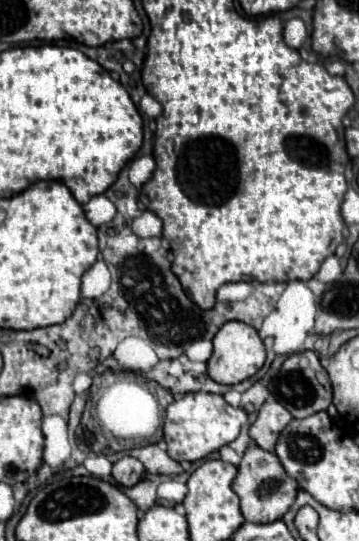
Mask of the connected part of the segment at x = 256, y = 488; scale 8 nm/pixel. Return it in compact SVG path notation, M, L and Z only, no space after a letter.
M260 447L246 449L238 465L238 475L232 483L232 489L236 489L236 495L240 497L240 511L250 523L272 523L282 519L284 513L292 507L292 501L296 501L298 493L296 479L288 477L284 467L280 465L280 459L274 453L268 453Z

